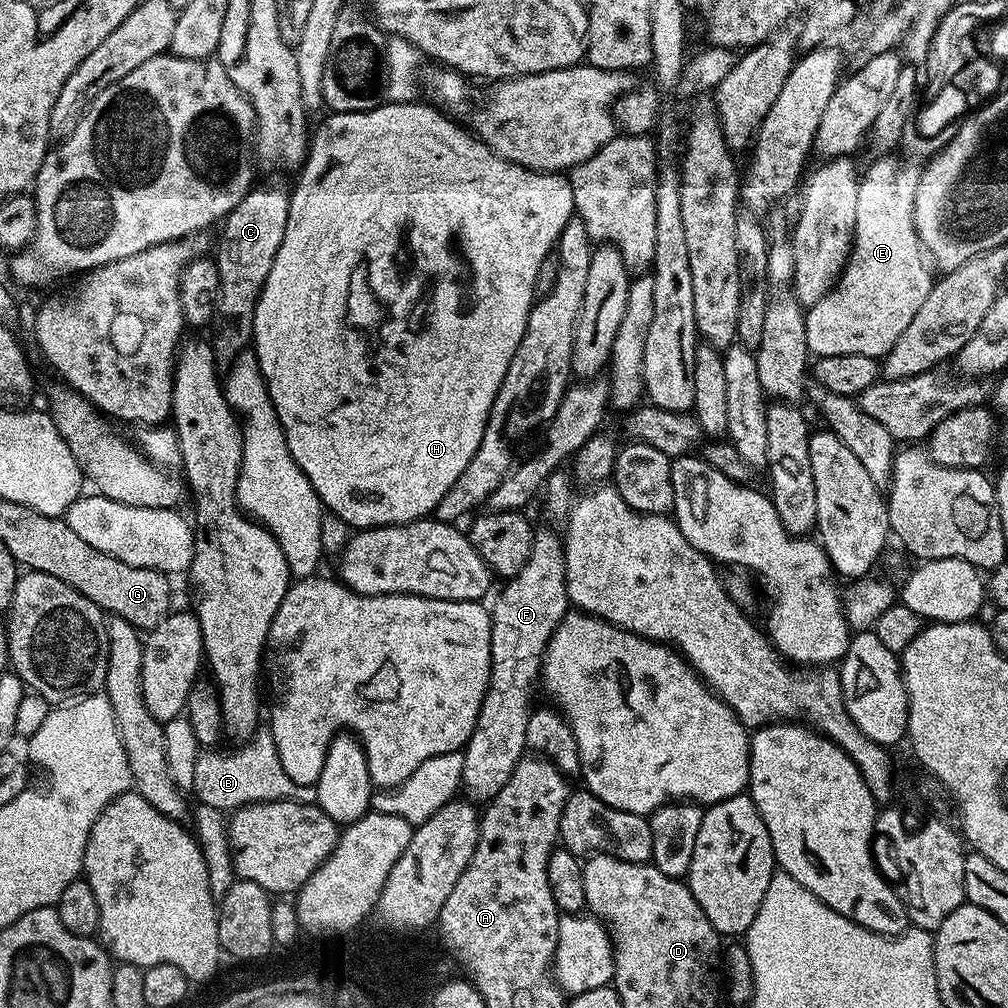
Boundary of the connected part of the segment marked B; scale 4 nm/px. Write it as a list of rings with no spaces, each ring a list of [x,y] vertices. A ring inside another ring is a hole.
[[[257,731],[251,740],[235,748],[238,749],[226,753],[225,756],[219,756],[219,751],[216,750],[204,750],[199,753],[191,789],[199,803],[214,806],[228,814],[248,804],[265,804],[271,800],[297,795],[298,786],[282,770],[271,731]]]

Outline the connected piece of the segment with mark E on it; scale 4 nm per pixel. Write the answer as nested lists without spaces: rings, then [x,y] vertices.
[[[876,158],[868,169],[863,169],[858,180],[858,218],[856,234],[852,238],[852,253],[843,274],[832,288],[817,304],[807,309],[806,342],[813,357],[837,356],[838,354],[866,354],[883,358],[902,338],[902,330],[910,326],[914,314],[926,302],[934,283],[933,265],[924,251],[924,244],[918,238],[914,226],[914,198],[918,190],[920,172],[907,168],[900,160]]]

